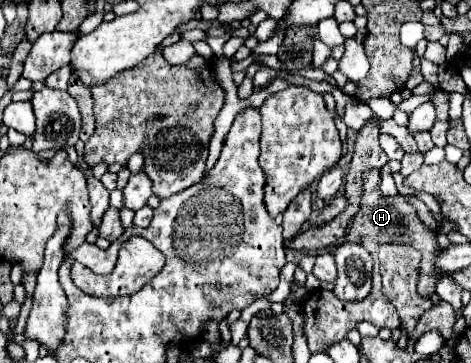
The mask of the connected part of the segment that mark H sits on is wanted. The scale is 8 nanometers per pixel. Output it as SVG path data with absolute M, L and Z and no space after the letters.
M366 171L364 175L364 195L362 195L362 203L360 203L360 211L356 213L356 217L352 219L344 241L357 243L363 246L363 243L377 243L378 248L381 243L388 243L388 239L392 239L394 243L416 243L416 249L422 253L422 281L420 281L420 289L424 293L424 297L430 297L436 289L436 279L440 279L444 273L436 271L436 255L440 251L444 251L438 241L436 241L436 231L426 227L416 213L416 207L412 203L408 203L408 199L404 195L396 195L396 197L384 197L380 193L380 173L378 171Z

